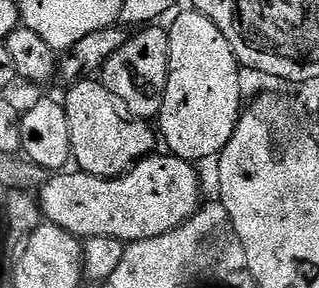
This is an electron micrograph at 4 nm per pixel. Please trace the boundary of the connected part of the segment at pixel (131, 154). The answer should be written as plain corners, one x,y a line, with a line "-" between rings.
93,78
83,79
67,91
70,92
67,93
66,99
64,98
64,106
68,117
70,154
73,162
78,162
77,170
81,174
114,179
118,175
125,175
131,167
155,150
155,128
149,122
123,117
114,96
101,82

